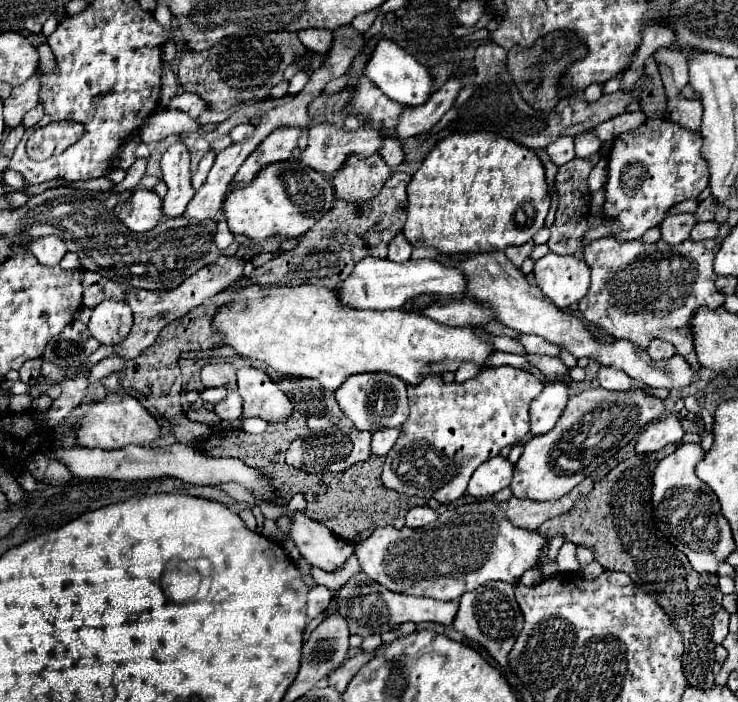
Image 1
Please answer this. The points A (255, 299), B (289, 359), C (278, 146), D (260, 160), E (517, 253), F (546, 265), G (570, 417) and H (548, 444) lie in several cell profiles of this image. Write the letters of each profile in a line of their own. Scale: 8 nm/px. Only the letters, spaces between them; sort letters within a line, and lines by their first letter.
A B
C D
E
F
G H

